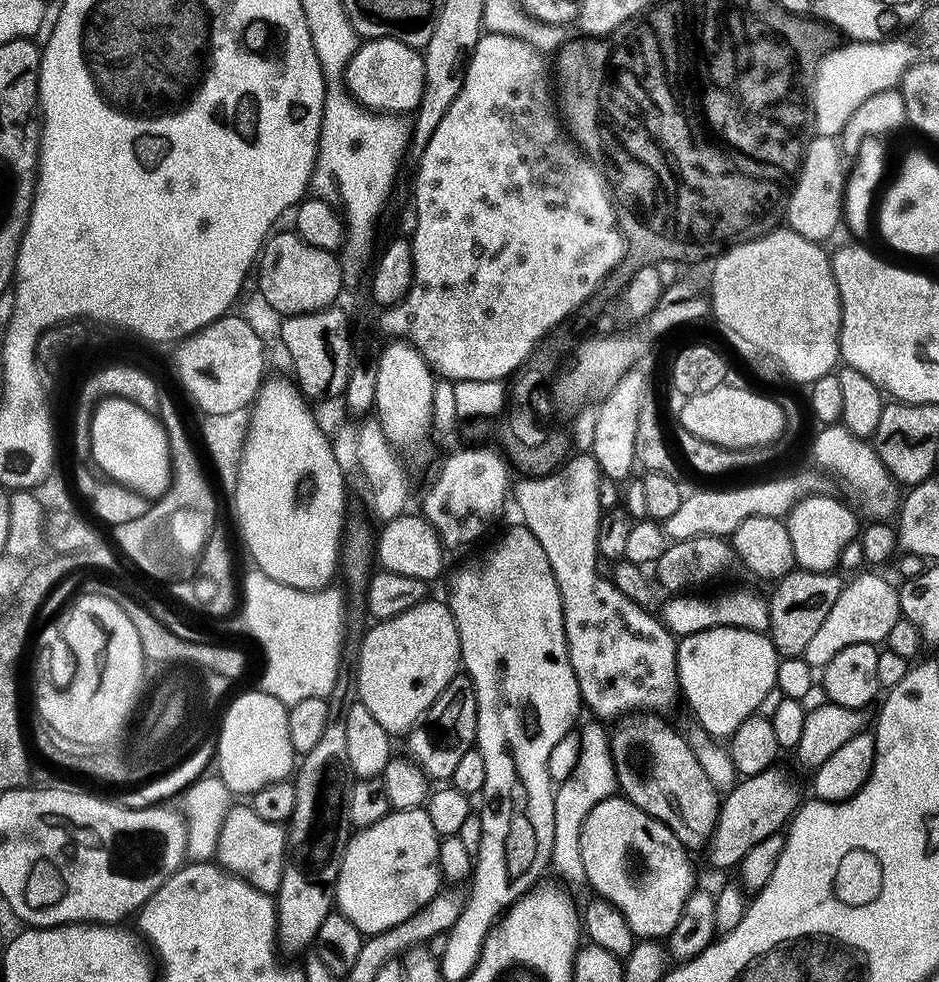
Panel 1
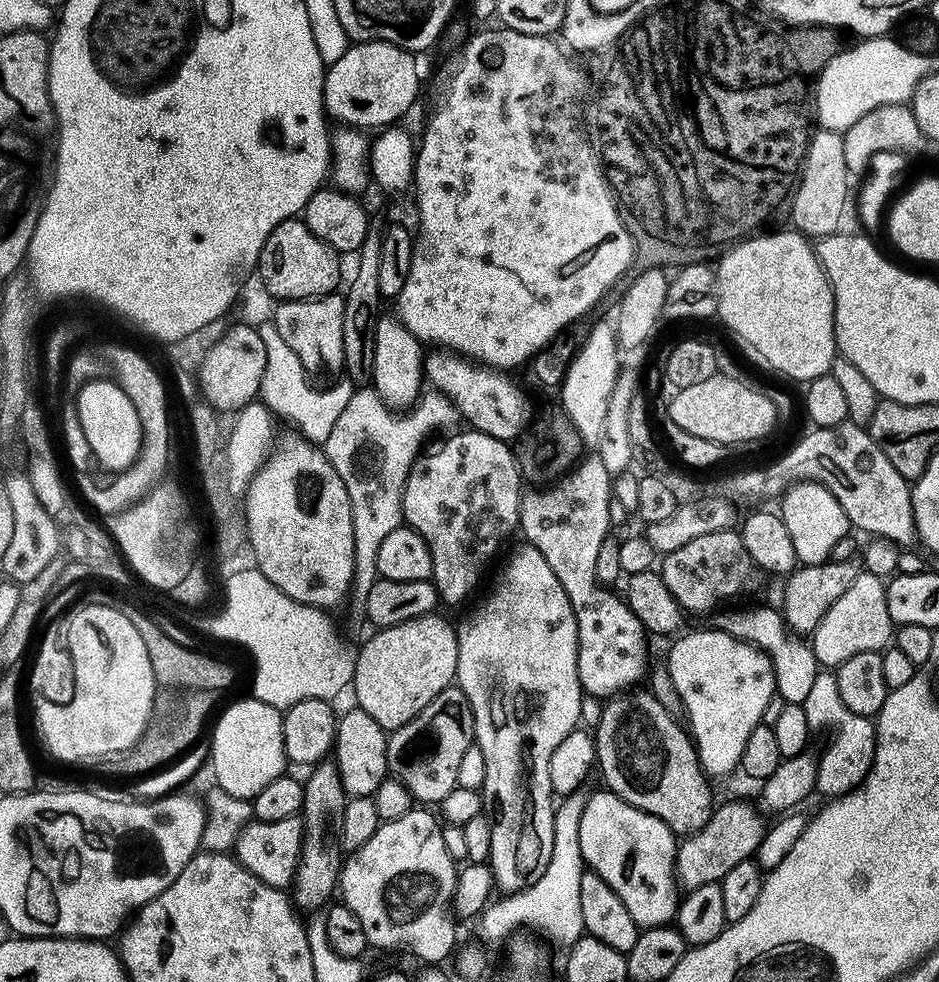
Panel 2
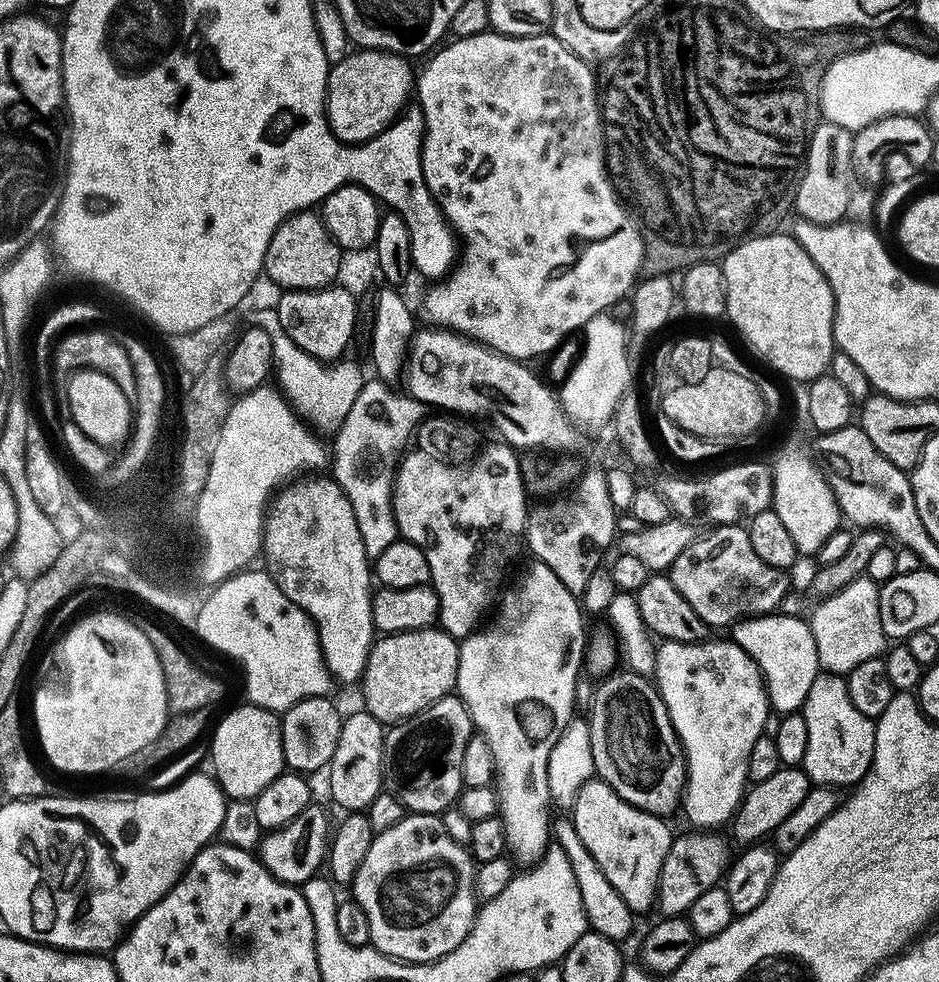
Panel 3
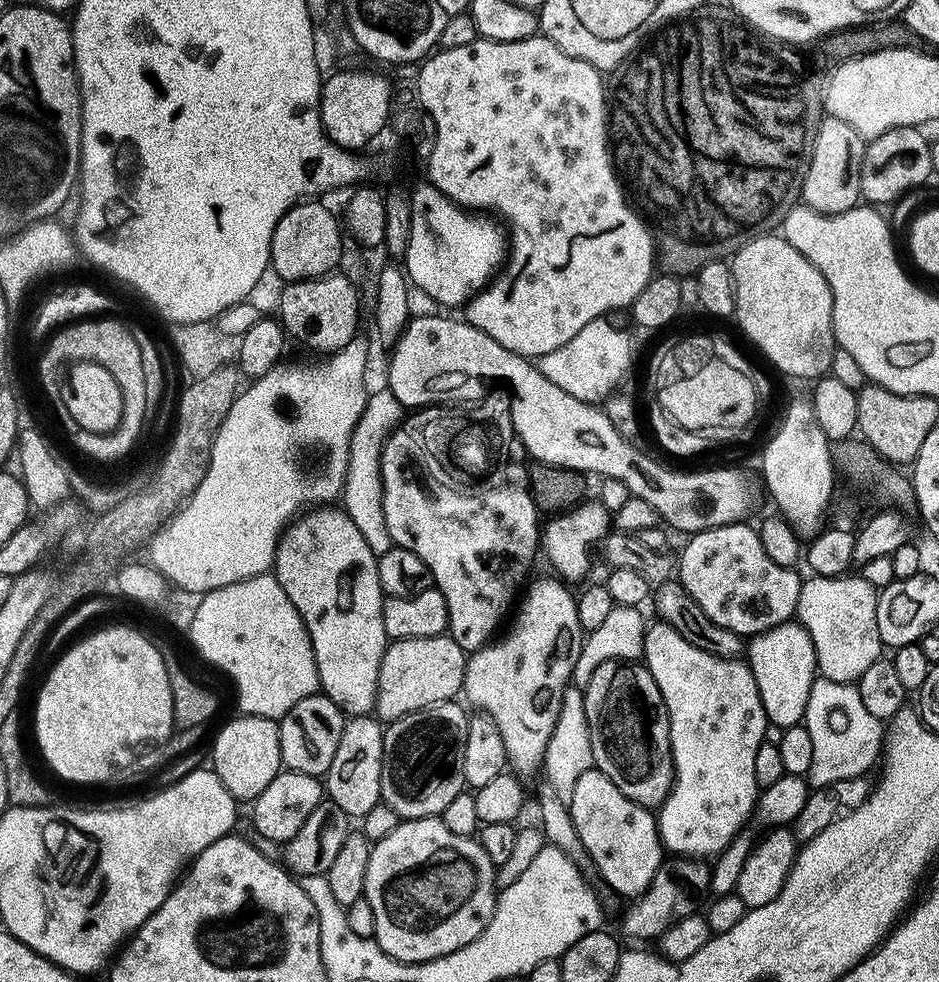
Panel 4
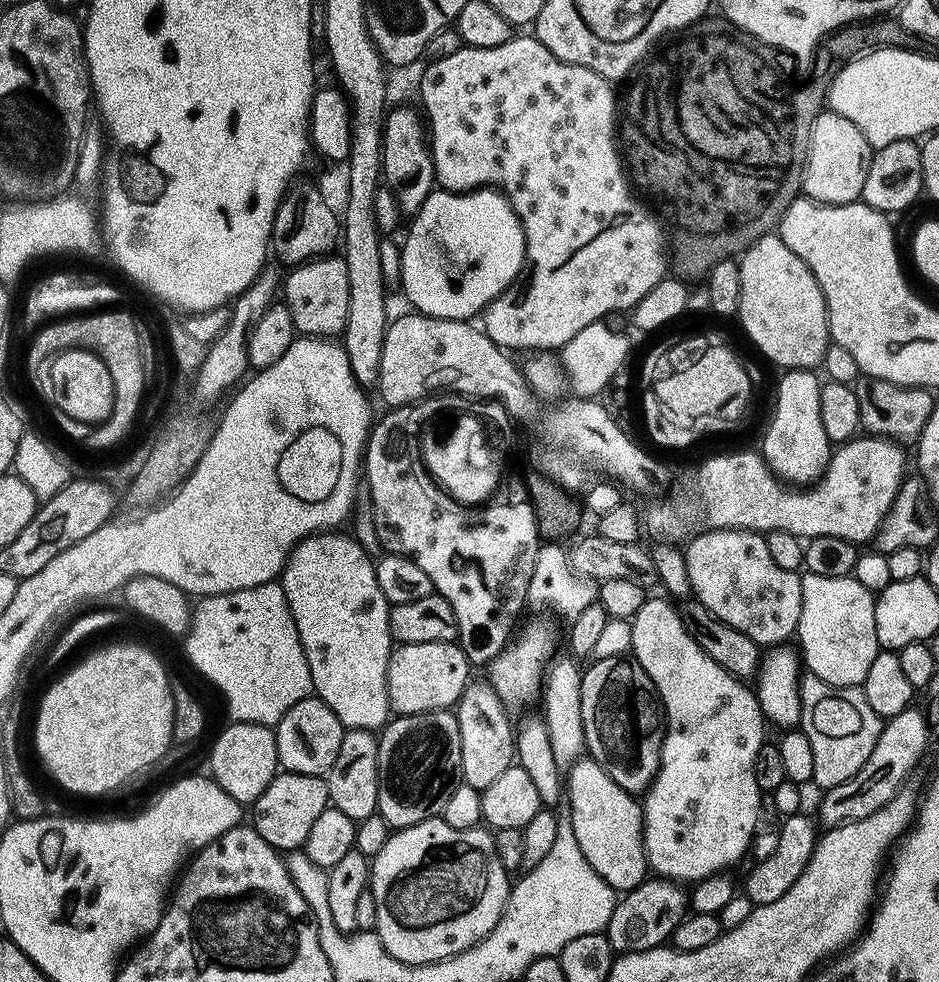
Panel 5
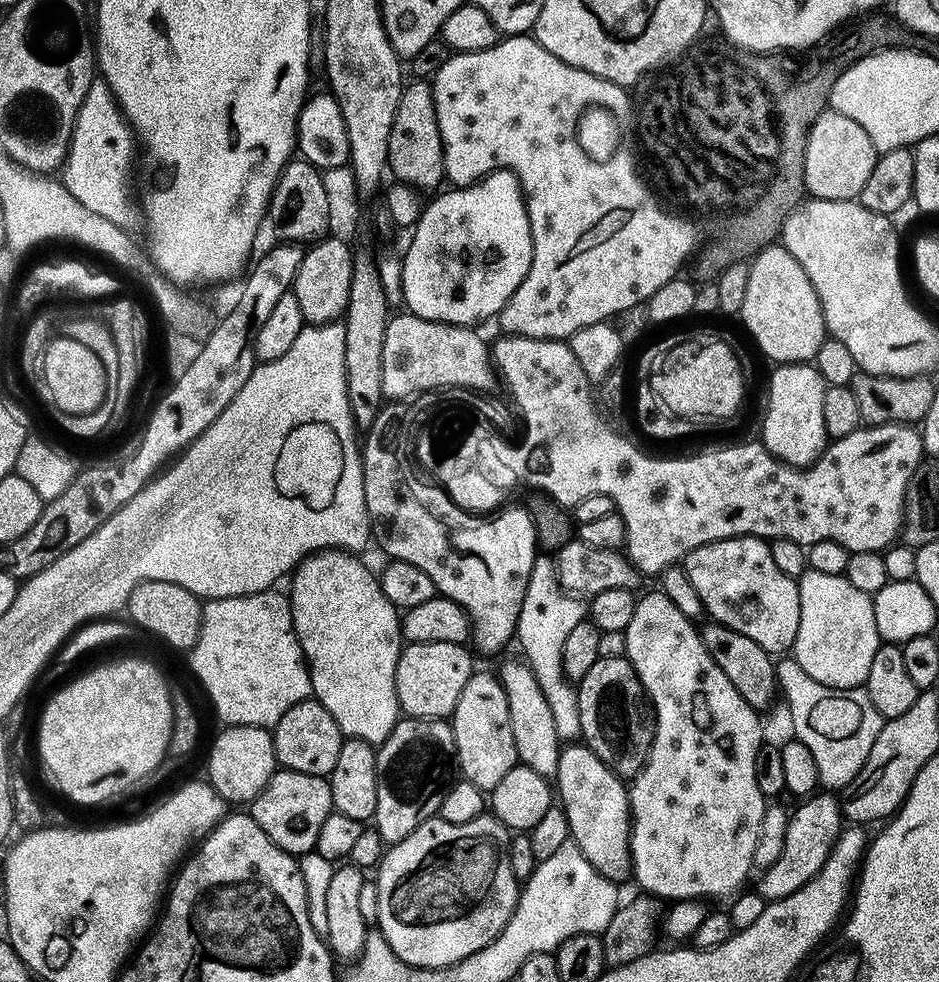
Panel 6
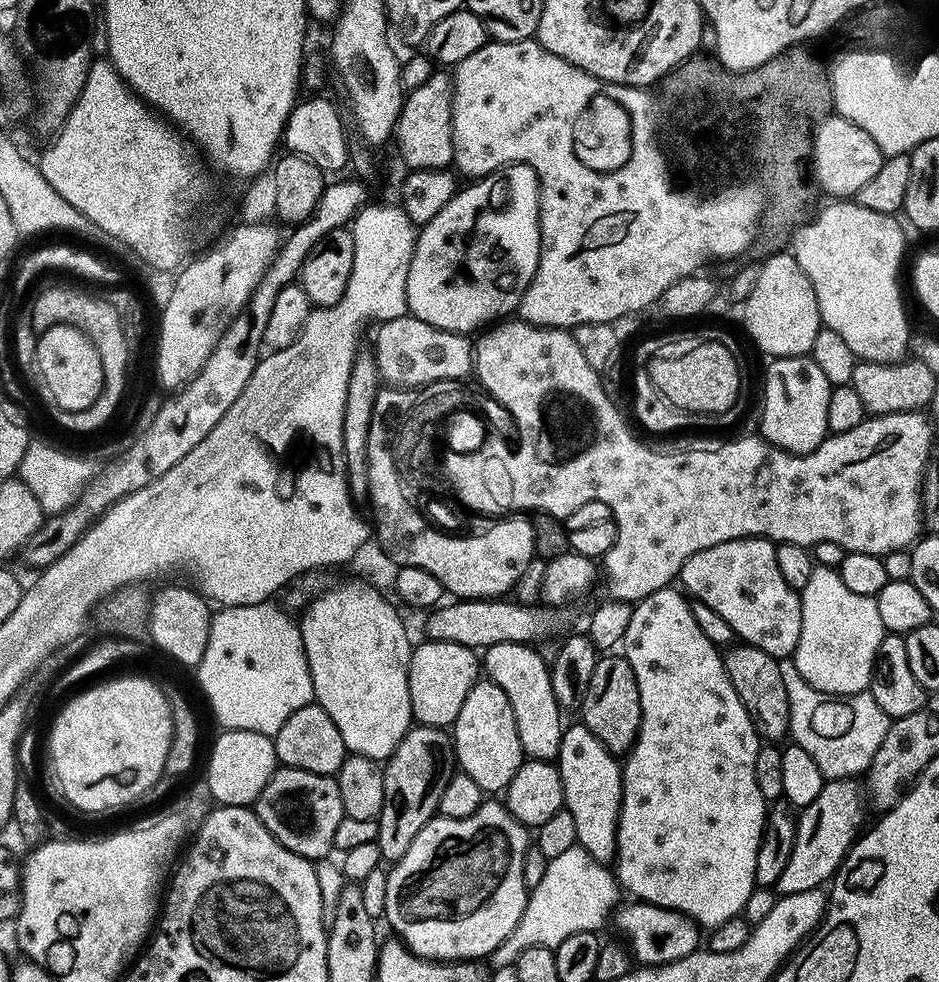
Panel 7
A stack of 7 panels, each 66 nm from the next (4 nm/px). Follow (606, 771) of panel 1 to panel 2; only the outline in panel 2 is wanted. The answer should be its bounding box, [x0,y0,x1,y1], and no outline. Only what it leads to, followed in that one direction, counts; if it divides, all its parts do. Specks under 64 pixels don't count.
[476,792,586,953]

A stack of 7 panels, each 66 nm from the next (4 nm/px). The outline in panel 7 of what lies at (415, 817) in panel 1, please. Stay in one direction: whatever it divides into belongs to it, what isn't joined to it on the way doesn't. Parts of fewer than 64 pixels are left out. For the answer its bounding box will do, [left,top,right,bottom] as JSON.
[383,799,530,962]

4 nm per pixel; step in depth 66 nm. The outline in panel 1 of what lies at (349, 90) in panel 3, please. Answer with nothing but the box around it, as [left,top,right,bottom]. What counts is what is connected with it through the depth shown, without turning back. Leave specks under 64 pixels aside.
[342,38,423,114]

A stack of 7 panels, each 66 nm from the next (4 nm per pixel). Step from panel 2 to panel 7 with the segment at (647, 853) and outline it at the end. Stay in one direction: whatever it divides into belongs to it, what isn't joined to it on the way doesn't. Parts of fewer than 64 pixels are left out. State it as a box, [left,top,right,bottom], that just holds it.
[558,722,624,862]

